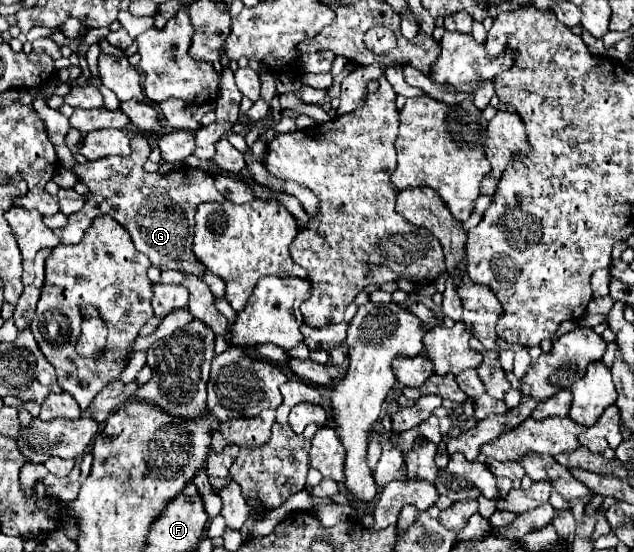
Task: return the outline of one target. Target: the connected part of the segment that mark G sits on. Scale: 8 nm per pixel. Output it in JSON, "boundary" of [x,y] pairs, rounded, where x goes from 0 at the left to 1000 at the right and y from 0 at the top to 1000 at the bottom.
{"boundary":[[[215,245],[205,252],[208,277],[202,284],[164,284],[151,292],[139,292],[132,299],[104,303],[114,310],[123,328],[139,339],[136,368],[123,386],[107,393],[107,408],[91,415],[95,440],[120,444],[126,440],[132,418],[155,389],[180,393],[205,426],[218,455],[233,462],[243,484],[252,491],[278,487],[303,495],[331,520],[338,538],[353,538],[353,509],[328,491],[303,455],[303,429],[306,429],[306,386],[309,375],[322,364],[350,364],[353,357],[338,339],[338,321],[319,306],[287,303],[265,313],[233,313],[227,295],[240,274],[240,263],[224,248]]]}

